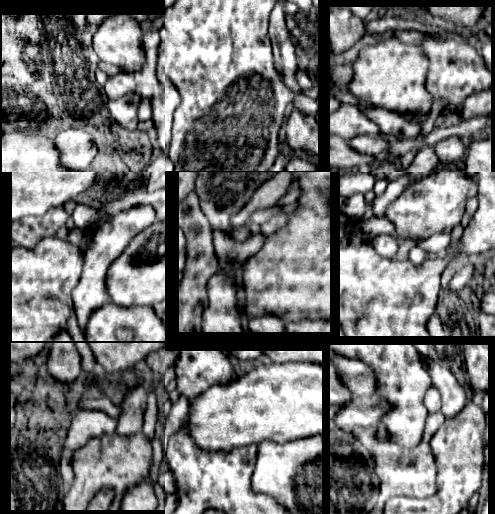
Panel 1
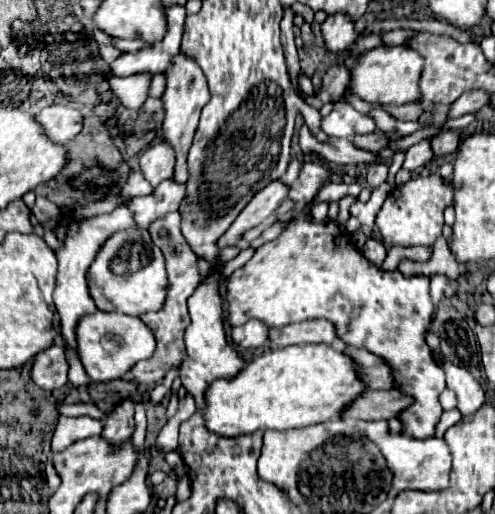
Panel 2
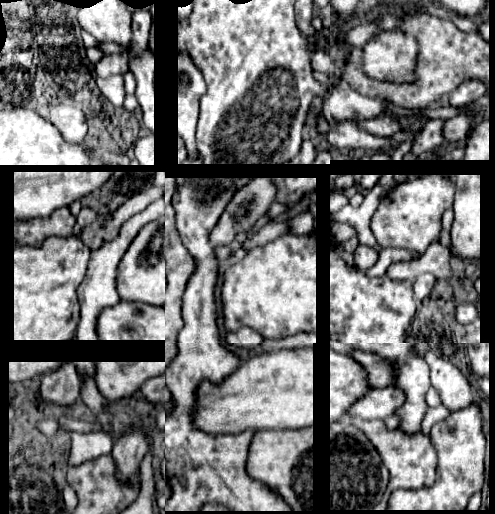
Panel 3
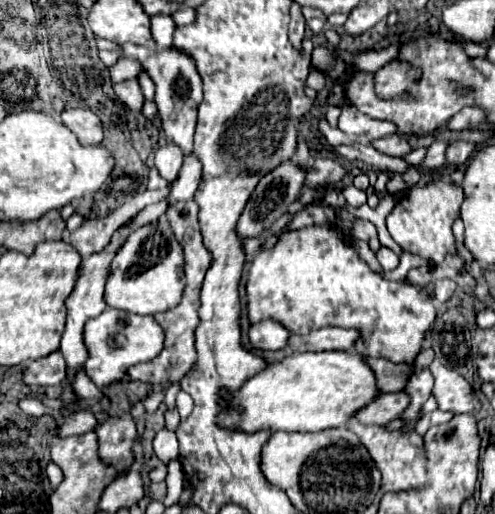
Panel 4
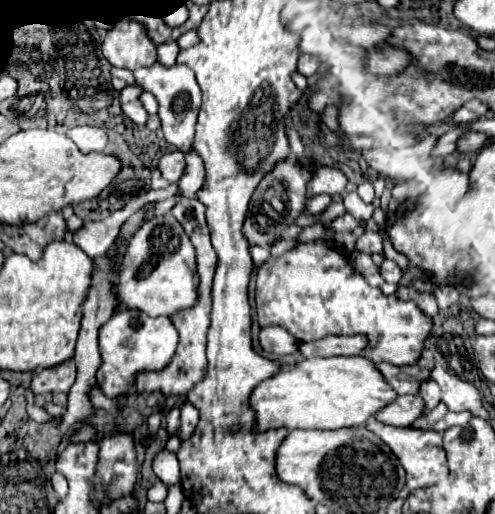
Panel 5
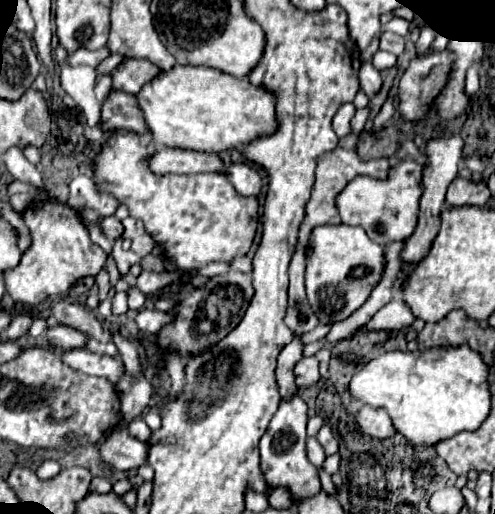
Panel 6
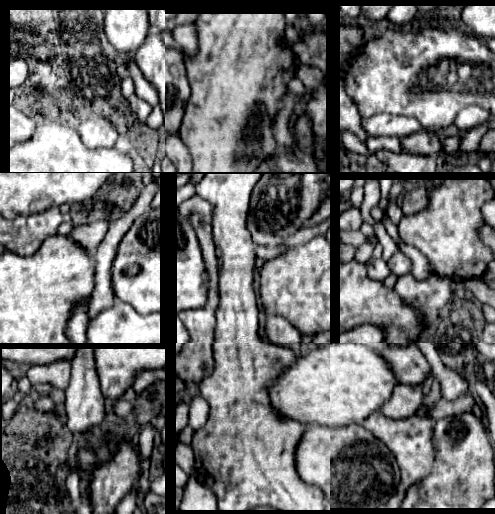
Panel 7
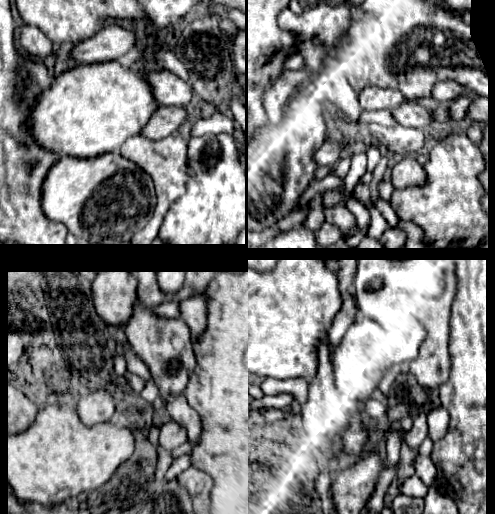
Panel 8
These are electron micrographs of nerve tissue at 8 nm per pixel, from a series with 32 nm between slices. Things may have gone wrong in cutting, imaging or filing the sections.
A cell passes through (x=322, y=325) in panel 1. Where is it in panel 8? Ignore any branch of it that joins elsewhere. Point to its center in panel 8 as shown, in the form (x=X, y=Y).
(x=113, y=43)

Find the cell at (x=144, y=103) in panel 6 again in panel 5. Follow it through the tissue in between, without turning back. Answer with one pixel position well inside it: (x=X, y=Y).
(x=339, y=392)

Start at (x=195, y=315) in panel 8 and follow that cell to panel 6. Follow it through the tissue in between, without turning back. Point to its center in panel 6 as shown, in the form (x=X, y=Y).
(x=257, y=503)

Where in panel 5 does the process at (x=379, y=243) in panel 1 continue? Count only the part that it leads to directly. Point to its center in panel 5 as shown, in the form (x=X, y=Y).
(x=391, y=273)

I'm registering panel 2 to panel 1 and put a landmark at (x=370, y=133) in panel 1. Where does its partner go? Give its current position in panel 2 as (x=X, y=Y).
(x=365, y=131)

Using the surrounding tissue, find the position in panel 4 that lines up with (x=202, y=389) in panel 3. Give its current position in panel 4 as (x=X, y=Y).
(x=219, y=391)

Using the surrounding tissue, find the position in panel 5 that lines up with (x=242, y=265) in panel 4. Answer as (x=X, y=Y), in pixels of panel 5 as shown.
(x=247, y=270)

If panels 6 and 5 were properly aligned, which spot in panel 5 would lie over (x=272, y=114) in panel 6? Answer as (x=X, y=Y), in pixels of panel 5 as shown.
(x=261, y=405)

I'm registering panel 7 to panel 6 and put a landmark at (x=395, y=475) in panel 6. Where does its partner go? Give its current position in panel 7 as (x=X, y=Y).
(x=63, y=89)

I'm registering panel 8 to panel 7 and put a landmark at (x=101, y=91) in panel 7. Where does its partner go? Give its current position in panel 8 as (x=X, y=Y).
(x=94, y=368)

